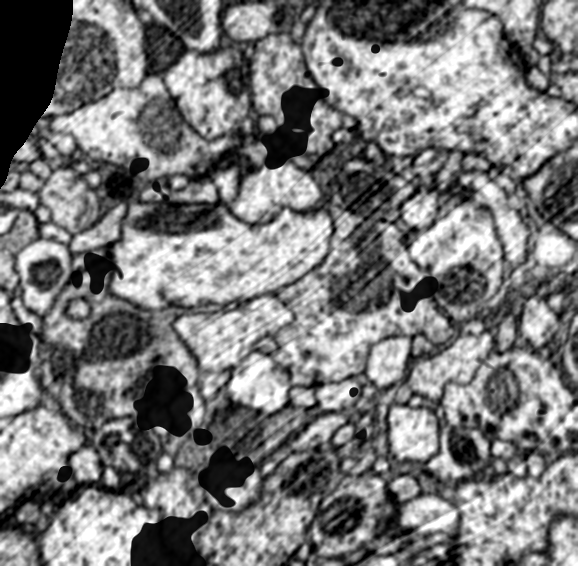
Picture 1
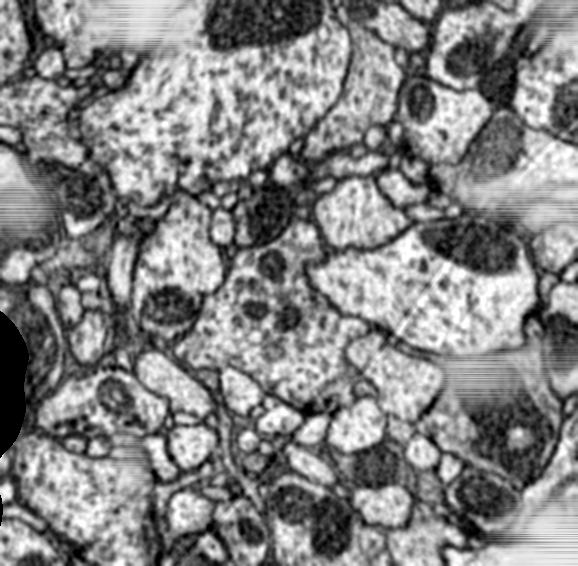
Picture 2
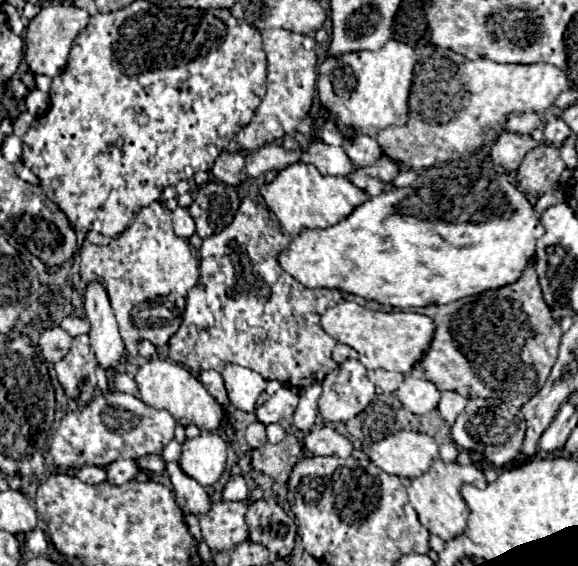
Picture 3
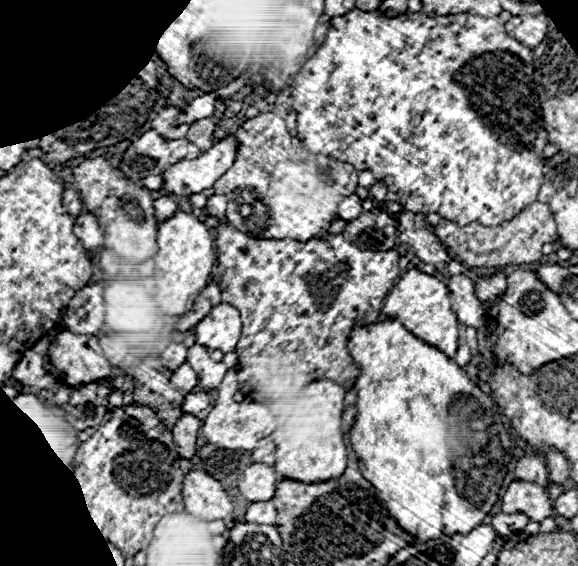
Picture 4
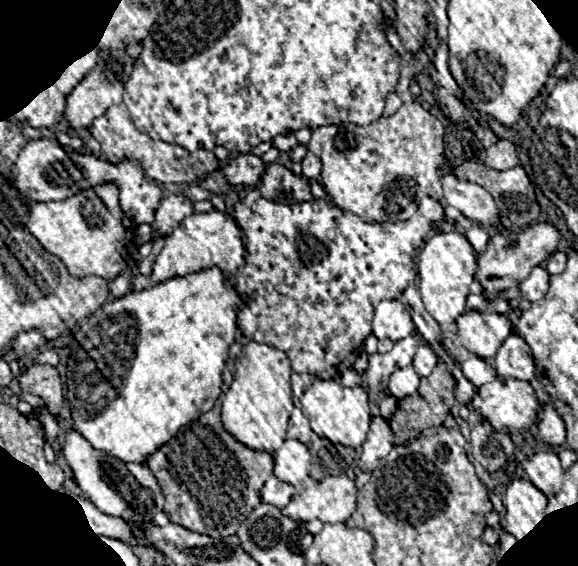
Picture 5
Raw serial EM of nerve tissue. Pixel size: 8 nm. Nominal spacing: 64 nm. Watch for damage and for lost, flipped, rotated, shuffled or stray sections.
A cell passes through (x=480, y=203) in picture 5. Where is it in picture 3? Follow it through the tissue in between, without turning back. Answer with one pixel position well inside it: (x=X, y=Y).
(x=109, y=348)

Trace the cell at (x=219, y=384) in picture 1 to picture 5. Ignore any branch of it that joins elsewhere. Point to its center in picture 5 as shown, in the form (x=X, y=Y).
(x=298, y=429)

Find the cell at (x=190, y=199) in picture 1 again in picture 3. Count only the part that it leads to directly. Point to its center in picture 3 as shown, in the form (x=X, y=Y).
(x=370, y=187)

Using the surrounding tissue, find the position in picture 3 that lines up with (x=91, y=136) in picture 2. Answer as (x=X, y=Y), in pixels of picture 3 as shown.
(x=38, y=171)

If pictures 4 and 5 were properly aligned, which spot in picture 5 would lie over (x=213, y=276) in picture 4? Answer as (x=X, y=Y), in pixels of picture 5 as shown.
(x=414, y=273)

